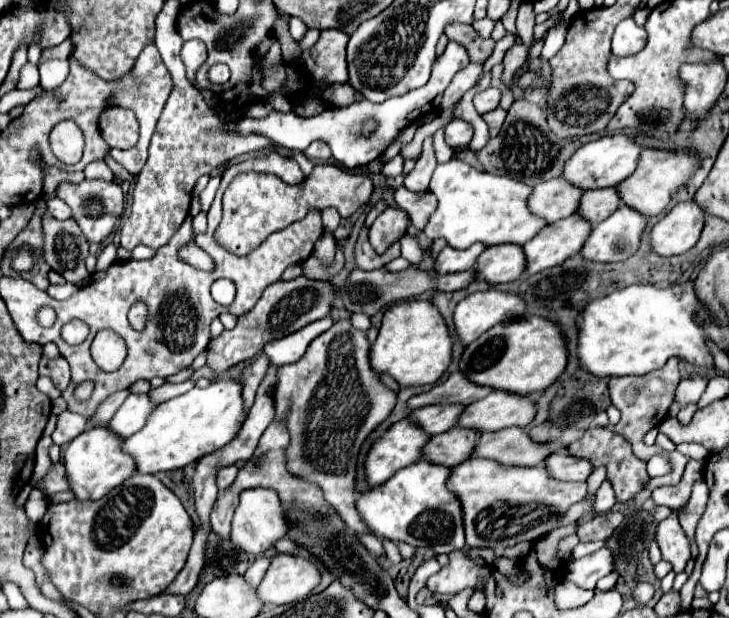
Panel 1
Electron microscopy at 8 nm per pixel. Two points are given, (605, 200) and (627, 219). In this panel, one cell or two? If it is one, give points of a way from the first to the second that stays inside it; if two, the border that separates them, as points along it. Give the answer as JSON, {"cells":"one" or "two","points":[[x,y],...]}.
{"cells":"two","points":[[593,226],[606,220],[622,203]]}

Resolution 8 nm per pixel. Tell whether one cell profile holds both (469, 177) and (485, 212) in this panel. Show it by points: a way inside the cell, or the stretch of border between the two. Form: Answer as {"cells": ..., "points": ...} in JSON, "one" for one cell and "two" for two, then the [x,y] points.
{"cells":"one","points":[[487,205]]}

